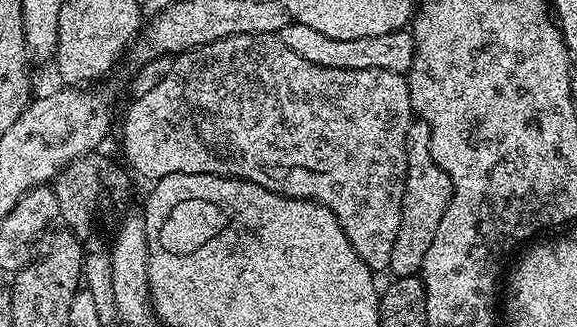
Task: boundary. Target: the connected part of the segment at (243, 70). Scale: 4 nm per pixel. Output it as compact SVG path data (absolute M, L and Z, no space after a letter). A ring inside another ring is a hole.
M276 34L233 35L178 54L170 62L161 83L157 83L153 91L138 94L134 100L135 102L128 107L127 114L123 117L123 153L127 156L126 164L132 174L140 173L141 176L148 177L148 182L151 183L178 173L208 173L218 177L237 177L240 181L257 183L268 189L270 193L280 193L282 197L304 197L307 201L315 201L318 205L331 209L331 216L337 219L337 223L341 225L341 231L345 231L353 251L372 271L389 270L389 255L393 253L393 243L401 227L401 207L407 174L407 132L409 123L413 120L409 87L404 74L380 69L321 67L289 51L289 47L285 47L285 43L281 43L281 39Z

